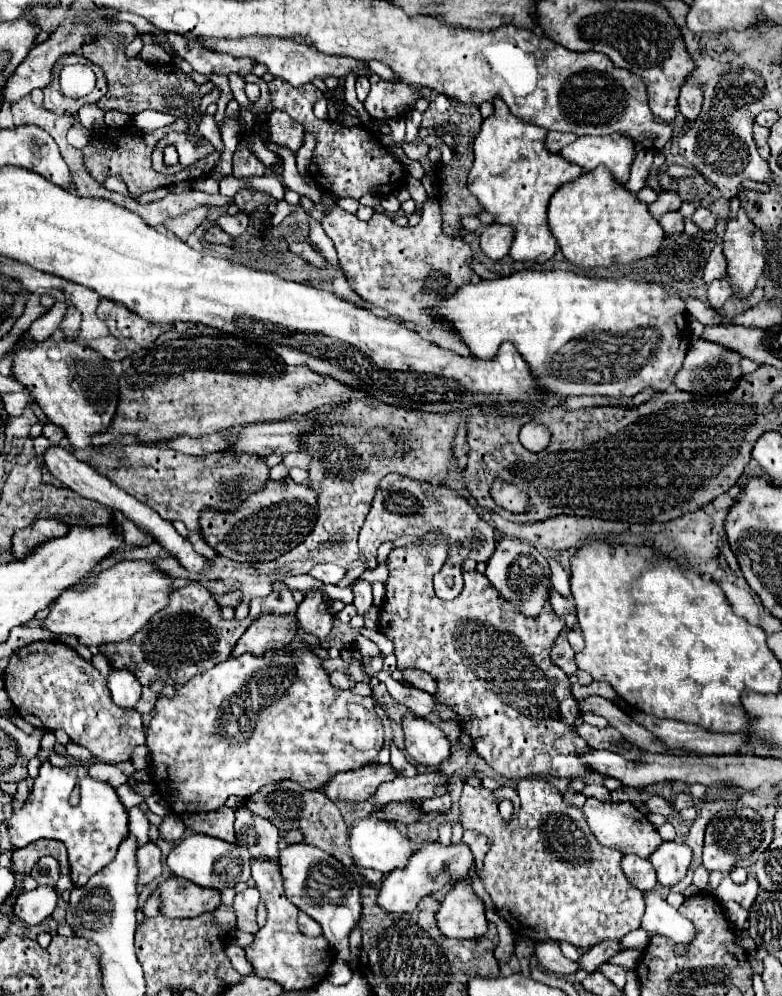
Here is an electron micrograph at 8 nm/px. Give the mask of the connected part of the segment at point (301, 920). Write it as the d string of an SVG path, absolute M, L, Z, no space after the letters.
M300 912L300 914L298 914L298 928L300 928L300 932L304 932L306 936L320 936L320 934L322 934L320 924L318 924L314 918L310 918L306 912Z

